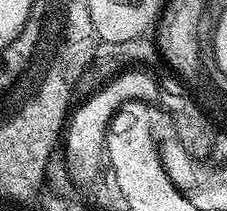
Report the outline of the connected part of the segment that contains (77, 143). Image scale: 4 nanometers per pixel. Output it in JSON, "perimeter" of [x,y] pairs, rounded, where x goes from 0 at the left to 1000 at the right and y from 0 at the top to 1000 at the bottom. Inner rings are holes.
{"perimeter":[[[581,327],[568,346],[529,336],[480,393],[379,464],[313,521],[273,635],[273,725],[282,706],[282,782],[300,796],[300,839],[352,896],[410,891],[427,872],[432,801],[467,782],[467,711],[458,664],[476,649],[476,588],[493,550],[555,488],[621,479],[630,498],[665,502],[696,474],[705,422],[687,384],[652,346],[617,327]]]}

